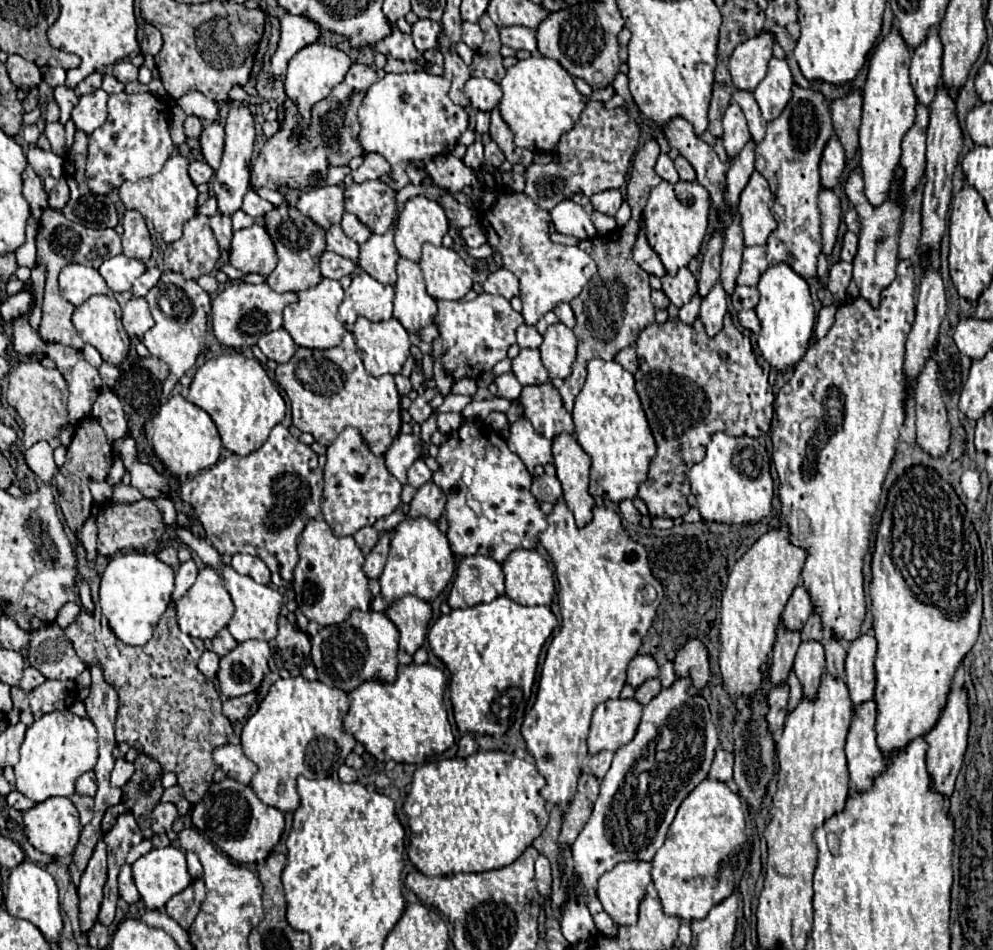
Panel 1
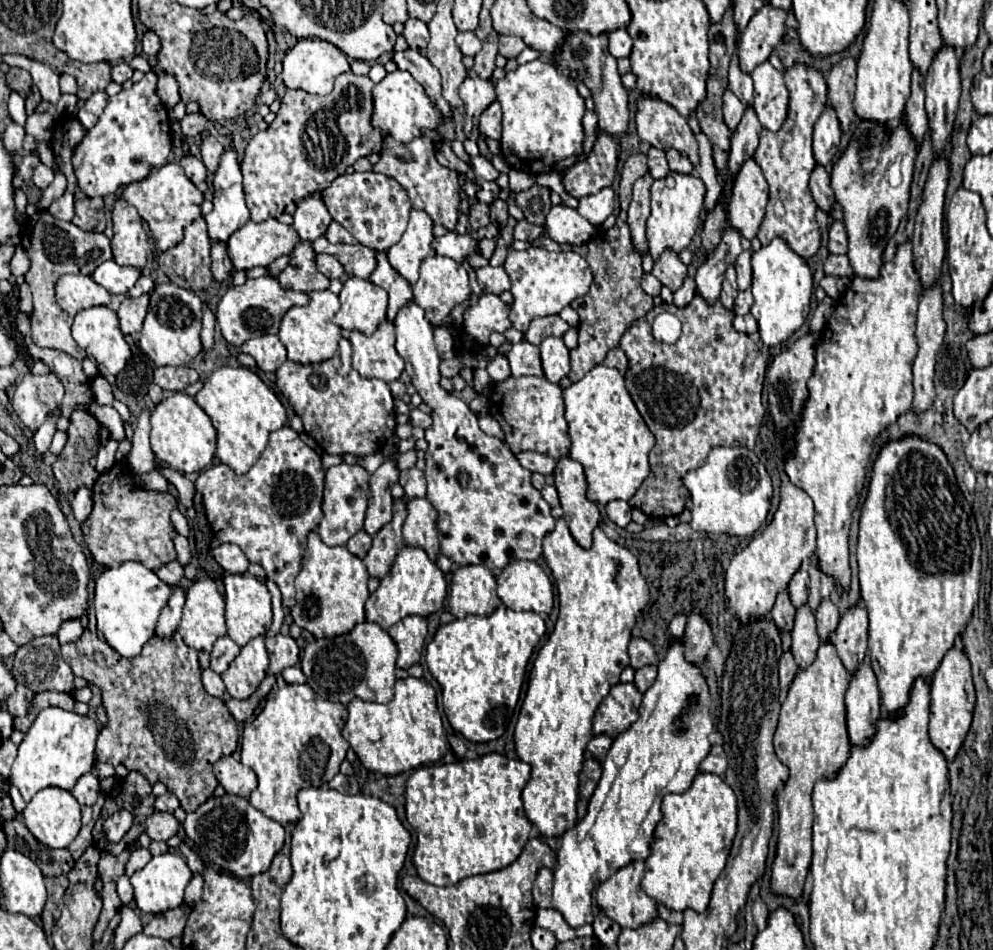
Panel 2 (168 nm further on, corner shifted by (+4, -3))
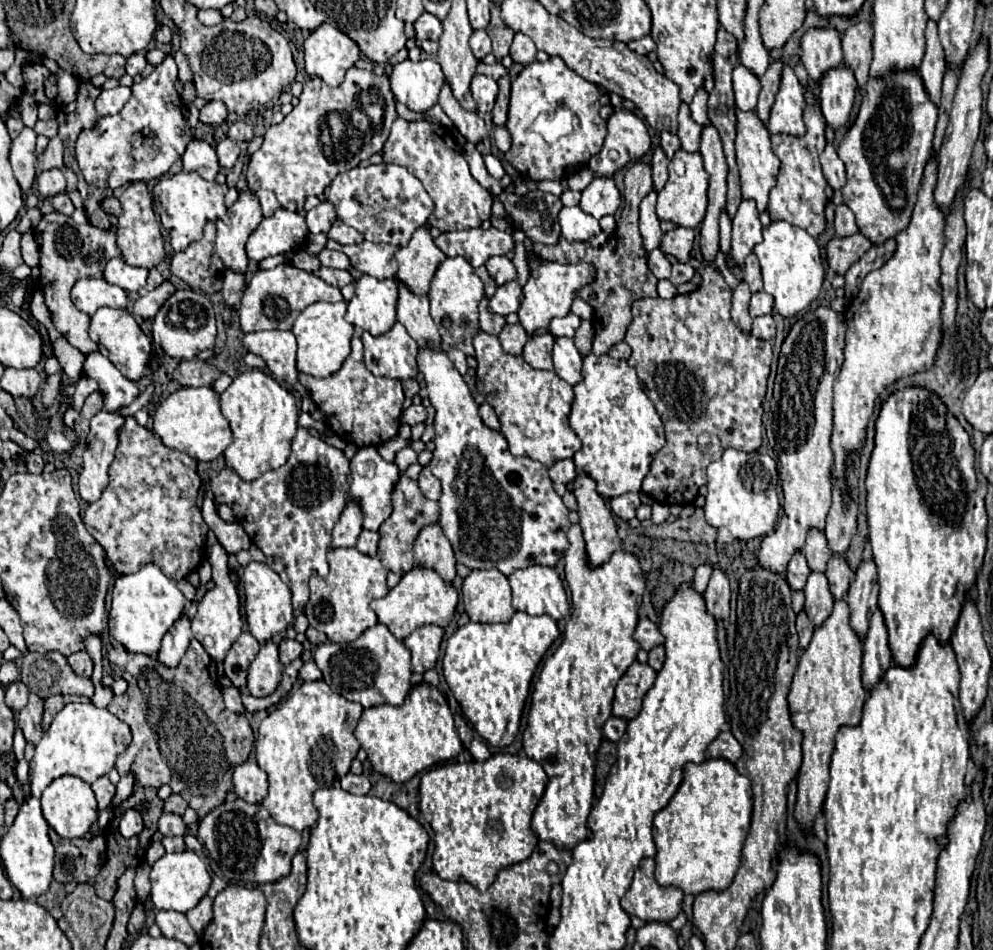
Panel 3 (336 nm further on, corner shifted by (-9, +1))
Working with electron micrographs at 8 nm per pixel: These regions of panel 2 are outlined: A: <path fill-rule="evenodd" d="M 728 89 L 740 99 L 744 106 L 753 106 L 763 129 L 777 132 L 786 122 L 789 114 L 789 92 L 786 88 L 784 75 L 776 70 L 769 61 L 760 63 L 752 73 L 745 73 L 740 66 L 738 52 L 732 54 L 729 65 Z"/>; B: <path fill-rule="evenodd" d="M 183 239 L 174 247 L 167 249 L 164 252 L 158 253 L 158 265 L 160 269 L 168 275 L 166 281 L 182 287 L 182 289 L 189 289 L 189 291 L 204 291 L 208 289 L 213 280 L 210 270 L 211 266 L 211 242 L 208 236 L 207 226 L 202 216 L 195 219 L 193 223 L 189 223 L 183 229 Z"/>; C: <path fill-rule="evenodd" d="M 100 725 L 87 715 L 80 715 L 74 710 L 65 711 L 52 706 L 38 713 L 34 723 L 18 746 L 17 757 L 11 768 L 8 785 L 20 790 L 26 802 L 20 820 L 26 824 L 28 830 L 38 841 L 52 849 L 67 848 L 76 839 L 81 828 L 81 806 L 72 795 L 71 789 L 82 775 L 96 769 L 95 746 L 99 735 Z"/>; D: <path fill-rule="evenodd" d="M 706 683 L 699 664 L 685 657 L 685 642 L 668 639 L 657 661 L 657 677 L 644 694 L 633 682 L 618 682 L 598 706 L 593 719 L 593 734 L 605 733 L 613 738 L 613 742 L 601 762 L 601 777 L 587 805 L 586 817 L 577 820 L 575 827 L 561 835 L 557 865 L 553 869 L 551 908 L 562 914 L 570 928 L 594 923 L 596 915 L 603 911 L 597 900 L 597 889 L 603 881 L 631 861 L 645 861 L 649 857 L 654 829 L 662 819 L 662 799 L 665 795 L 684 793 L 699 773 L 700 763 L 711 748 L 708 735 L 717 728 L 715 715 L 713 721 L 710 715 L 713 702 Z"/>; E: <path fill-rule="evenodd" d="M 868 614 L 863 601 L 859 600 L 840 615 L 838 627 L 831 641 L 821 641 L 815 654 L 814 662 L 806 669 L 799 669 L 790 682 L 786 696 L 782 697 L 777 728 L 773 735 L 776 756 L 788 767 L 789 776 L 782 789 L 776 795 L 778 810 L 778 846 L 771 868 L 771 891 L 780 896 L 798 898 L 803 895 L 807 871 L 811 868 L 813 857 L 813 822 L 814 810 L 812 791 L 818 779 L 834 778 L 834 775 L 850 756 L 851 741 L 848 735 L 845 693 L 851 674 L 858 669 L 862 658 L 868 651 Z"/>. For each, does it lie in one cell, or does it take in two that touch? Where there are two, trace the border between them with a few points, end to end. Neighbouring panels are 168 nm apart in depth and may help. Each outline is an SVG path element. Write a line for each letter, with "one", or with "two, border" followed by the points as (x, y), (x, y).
A: two, border (751, 73), (753, 89), (753, 105)
B: one
C: two, border (70, 791), (58, 786), (45, 786), (26, 803)
D: two, border (643, 694), (637, 707), (637, 717), (628, 728), (613, 738)
E: two, border (832, 640), (837, 656), (850, 674)

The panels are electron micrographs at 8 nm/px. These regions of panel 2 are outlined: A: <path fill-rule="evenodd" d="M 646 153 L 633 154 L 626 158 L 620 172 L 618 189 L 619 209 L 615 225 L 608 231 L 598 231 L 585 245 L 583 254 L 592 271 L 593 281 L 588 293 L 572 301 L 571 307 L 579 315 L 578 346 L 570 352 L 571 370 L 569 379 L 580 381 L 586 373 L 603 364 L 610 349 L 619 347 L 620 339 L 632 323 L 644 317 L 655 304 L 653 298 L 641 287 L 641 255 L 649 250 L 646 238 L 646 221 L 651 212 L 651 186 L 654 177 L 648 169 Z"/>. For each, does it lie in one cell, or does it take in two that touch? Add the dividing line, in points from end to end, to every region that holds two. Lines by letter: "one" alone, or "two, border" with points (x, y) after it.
A: two, border (648, 172), (632, 185), (626, 212), (632, 242), (641, 254)

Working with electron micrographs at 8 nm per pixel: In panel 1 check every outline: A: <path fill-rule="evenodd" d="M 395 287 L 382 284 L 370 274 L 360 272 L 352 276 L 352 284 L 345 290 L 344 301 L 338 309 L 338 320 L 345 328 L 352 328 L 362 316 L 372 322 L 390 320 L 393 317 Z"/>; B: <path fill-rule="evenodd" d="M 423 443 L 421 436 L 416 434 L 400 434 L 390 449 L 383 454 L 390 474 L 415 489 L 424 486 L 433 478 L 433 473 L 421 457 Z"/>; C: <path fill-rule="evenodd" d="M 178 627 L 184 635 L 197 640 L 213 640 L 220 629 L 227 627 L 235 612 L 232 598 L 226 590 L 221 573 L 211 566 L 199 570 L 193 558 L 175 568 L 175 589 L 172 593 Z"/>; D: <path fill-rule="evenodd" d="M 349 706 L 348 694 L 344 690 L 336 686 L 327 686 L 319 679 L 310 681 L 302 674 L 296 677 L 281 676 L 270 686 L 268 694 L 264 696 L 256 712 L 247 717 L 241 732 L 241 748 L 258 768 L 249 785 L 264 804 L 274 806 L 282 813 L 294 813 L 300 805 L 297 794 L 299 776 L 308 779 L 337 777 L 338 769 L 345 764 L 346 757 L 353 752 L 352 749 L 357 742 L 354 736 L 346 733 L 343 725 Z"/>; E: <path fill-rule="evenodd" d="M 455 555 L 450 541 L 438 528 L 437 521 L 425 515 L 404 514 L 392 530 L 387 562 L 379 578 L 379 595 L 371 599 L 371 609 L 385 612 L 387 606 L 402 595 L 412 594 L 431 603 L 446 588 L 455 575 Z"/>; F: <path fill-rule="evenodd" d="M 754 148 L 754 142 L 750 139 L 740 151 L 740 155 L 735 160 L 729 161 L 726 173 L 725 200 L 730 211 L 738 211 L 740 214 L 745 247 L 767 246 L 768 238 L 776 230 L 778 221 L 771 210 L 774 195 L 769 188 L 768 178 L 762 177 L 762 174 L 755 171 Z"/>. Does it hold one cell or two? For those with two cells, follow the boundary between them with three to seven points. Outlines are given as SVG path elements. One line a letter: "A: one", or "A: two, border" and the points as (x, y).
A: one
B: two, border (421, 457), (407, 469), (407, 482)
C: two, border (199, 570), (191, 586), (174, 602)
D: one
E: one
F: two, border (755, 171), (749, 177), (738, 196), (736, 210)

